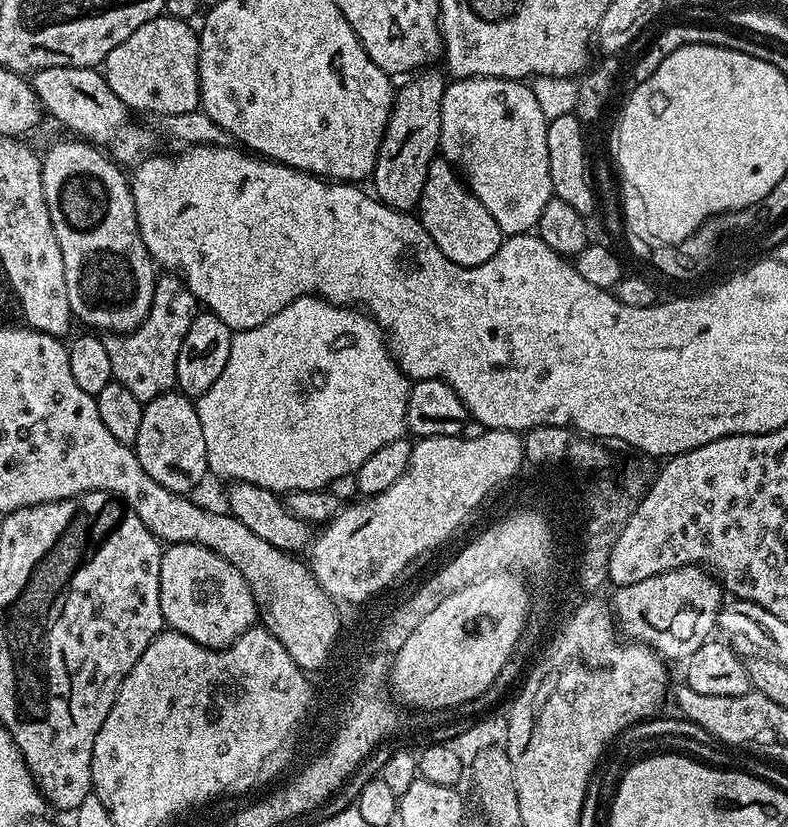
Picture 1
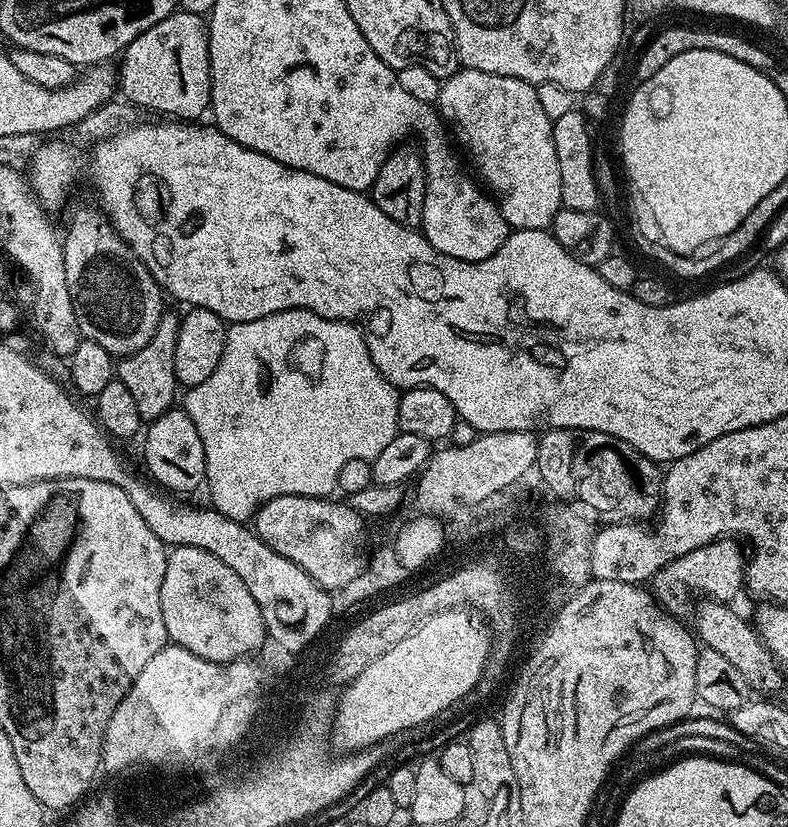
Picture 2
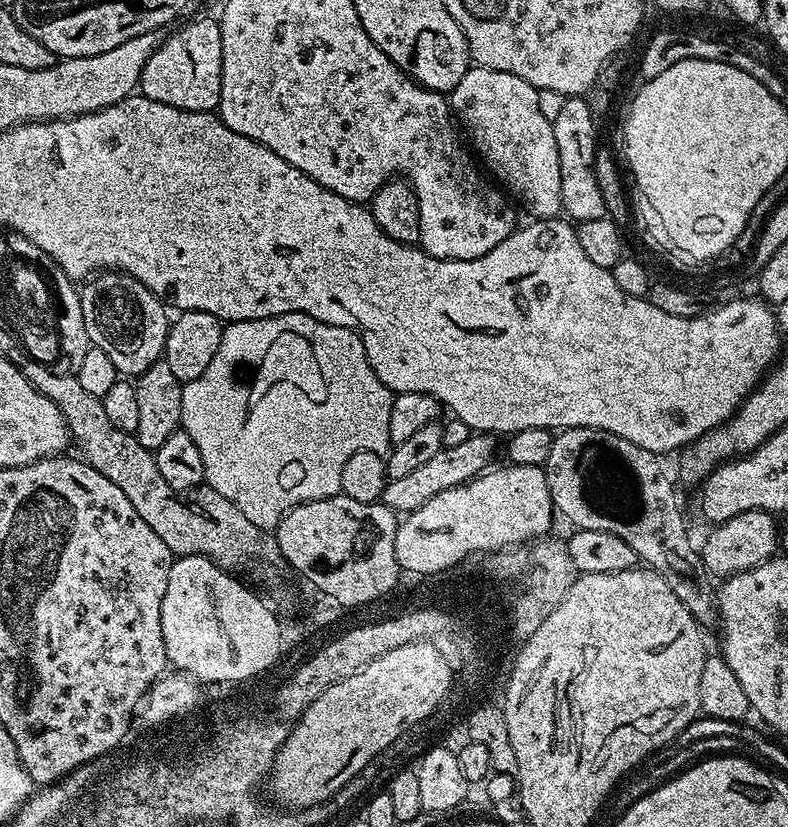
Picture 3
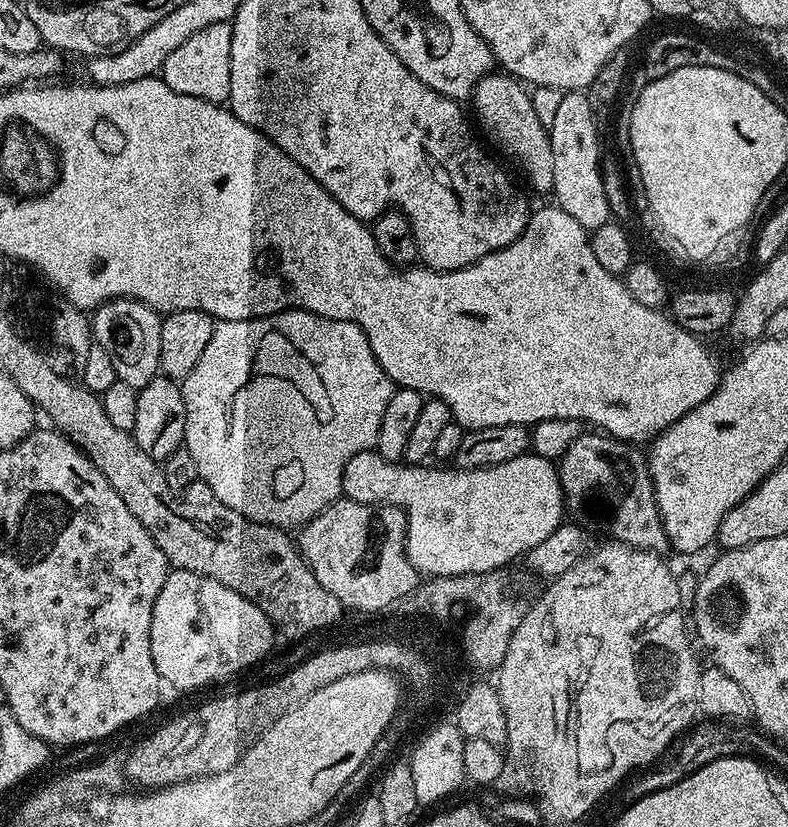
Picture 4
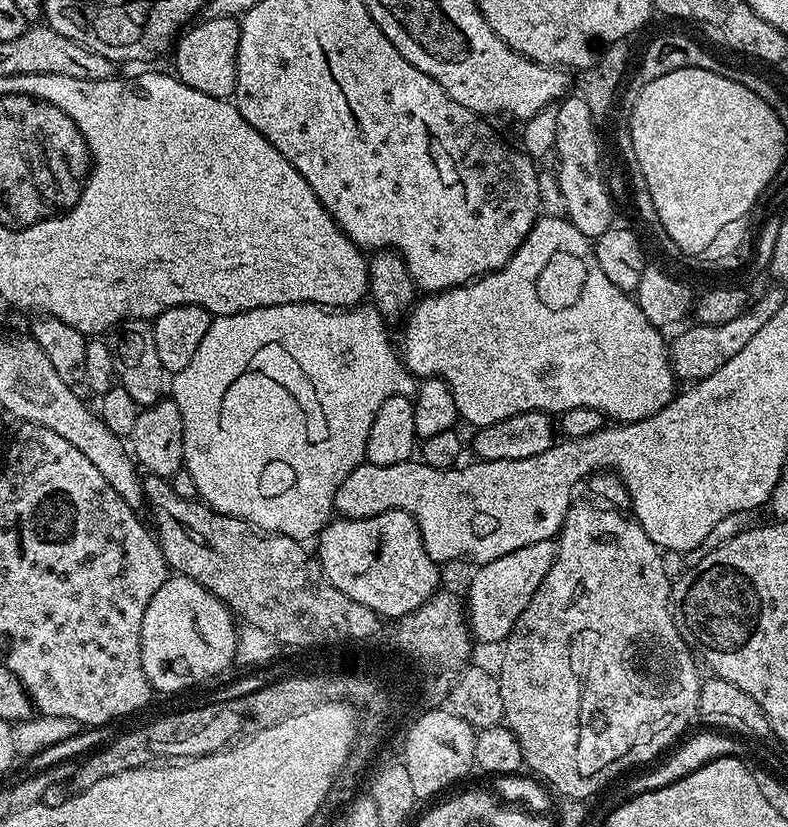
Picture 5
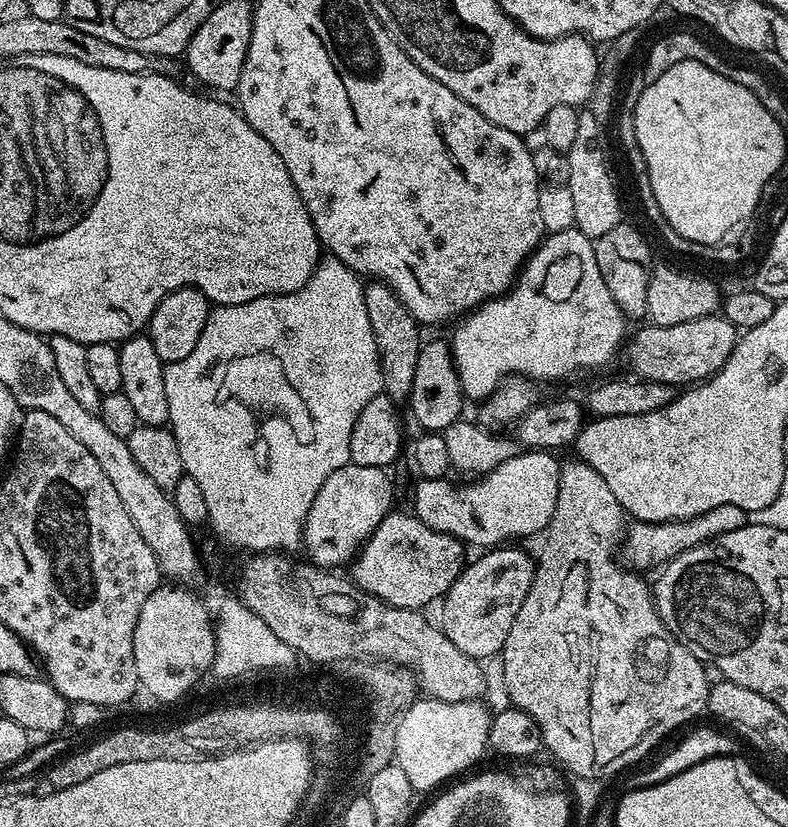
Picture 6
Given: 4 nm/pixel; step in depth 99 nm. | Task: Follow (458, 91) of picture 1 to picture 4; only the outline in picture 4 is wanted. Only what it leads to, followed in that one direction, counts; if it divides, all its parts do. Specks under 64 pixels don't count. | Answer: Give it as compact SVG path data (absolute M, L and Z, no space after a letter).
M489 74L476 84L470 105L476 111L480 124L492 135L492 140L524 171L524 176L545 194L551 193L554 182L554 154L550 154L548 129L538 122L529 89L521 81L507 75Z

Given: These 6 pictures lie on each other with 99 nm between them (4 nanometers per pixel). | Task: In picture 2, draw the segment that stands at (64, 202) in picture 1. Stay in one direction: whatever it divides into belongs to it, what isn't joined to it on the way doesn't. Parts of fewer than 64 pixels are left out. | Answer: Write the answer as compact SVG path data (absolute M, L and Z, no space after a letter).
M99 207L96 208L84 208L68 220L68 237L65 235L62 240L66 286L70 290L81 337L98 342L98 346L106 346L106 350L114 358L123 358L142 350L142 346L146 346L146 342L154 338L158 322L166 315L166 296L150 270L146 270L146 266L140 261L138 254L134 254L132 247L116 235L112 221Z

